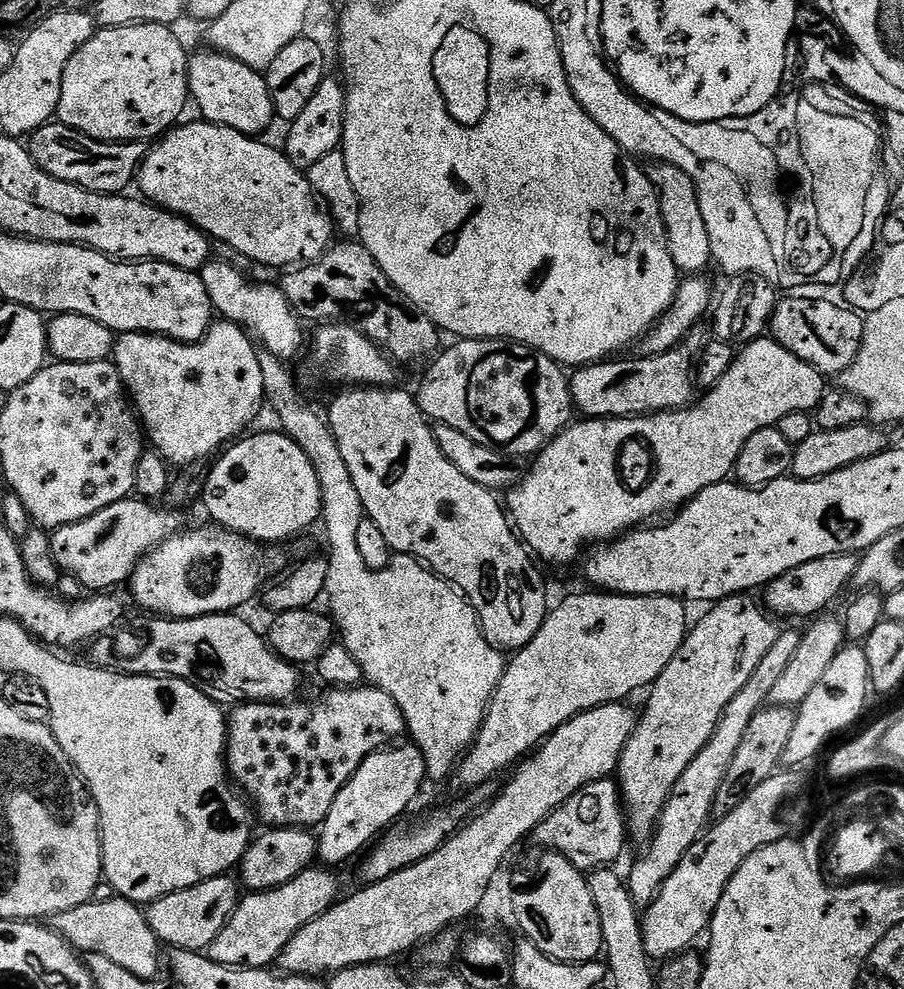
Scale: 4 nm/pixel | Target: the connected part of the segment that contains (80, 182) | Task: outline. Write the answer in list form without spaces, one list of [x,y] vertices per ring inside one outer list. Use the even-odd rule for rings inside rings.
[[[49,122],[41,126],[37,132],[32,133],[26,147],[37,166],[46,170],[50,178],[58,178],[74,186],[82,186],[82,190],[104,192],[107,196],[118,196],[129,191],[128,183],[131,185],[135,181],[146,151],[145,145],[135,140],[95,140],[59,122]]]

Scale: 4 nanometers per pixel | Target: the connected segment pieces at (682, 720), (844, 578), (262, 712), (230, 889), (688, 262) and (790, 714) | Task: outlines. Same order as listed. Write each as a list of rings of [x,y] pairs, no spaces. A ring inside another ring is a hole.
[[[741,594],[715,601],[714,606],[709,607],[712,609],[697,624],[695,621],[689,627],[678,654],[670,658],[670,666],[666,666],[666,670],[662,670],[660,677],[650,686],[644,713],[639,713],[636,728],[620,755],[618,769],[620,799],[626,809],[628,835],[633,841],[651,841],[656,824],[660,821],[660,812],[666,806],[678,778],[682,778],[686,766],[698,758],[698,750],[710,742],[722,718],[722,710],[726,710],[734,694],[746,686],[746,681],[750,674],[754,674],[758,662],[762,662],[766,650],[770,650],[770,646],[774,646],[780,636],[781,629],[776,628],[777,621],[759,603],[756,605],[752,598],[751,595]]]
[[[830,554],[826,558],[814,558],[814,562],[806,562],[802,566],[794,566],[794,570],[786,570],[778,578],[774,578],[763,589],[763,603],[773,617],[808,616],[816,618],[824,612],[844,592],[844,587],[852,584],[856,573],[857,557],[852,554]]]
[[[357,686],[355,688],[329,687],[327,691],[328,693],[325,696],[320,696],[317,700],[310,701],[309,704],[296,704],[300,702],[285,702],[282,704],[244,702],[239,706],[233,707],[236,709],[230,712],[227,717],[228,747],[226,749],[226,767],[229,777],[242,789],[243,795],[254,805],[255,815],[259,819],[261,816],[266,822],[265,825],[273,828],[307,828],[312,830],[323,824],[326,814],[330,814],[330,806],[334,802],[338,790],[342,790],[342,786],[346,786],[348,779],[356,773],[358,766],[362,766],[362,762],[366,757],[371,752],[389,747],[393,742],[401,739],[401,737],[399,738],[400,735],[402,737],[405,735],[404,715],[402,710],[398,710],[398,702],[394,702],[394,698],[380,688],[375,686]]]
[[[228,874],[215,876],[206,882],[198,882],[198,886],[190,886],[186,890],[171,892],[147,905],[146,915],[150,922],[150,930],[154,930],[161,945],[169,949],[204,952],[214,942],[214,938],[218,938],[230,914],[234,914],[241,895],[237,881]]]
[[[657,163],[656,168],[647,169],[652,185],[660,199],[660,213],[666,230],[666,238],[670,246],[670,258],[674,258],[674,266],[680,274],[700,274],[707,264],[713,263],[710,250],[710,233],[706,231],[706,221],[702,219],[702,206],[698,202],[698,194],[690,174],[680,170],[678,166]]]
[[[765,706],[760,709],[754,718],[750,718],[750,727],[742,738],[742,746],[738,746],[738,754],[734,754],[734,762],[730,762],[730,770],[726,770],[726,778],[722,786],[718,786],[718,796],[714,809],[717,817],[730,814],[738,802],[754,790],[766,778],[773,776],[781,767],[786,742],[790,742],[790,733],[794,730],[796,712],[792,708],[782,708],[779,706]]]

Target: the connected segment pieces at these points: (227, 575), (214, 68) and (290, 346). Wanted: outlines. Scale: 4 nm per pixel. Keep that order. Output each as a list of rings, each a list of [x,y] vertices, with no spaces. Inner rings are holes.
[[[219,526],[211,527],[196,528],[193,532],[181,530],[140,559],[130,577],[138,607],[156,612],[152,614],[160,618],[177,620],[219,612],[232,614],[265,587],[264,579],[271,574],[275,558],[264,556],[257,541]]]
[[[215,50],[200,52],[188,61],[188,91],[191,103],[210,124],[221,124],[247,136],[259,137],[271,126],[276,111],[267,79],[257,69]]]
[[[219,258],[213,259],[202,270],[204,285],[212,299],[212,307],[225,320],[231,320],[233,324],[240,325],[245,332],[251,334],[263,346],[263,349],[277,356],[282,361],[291,362],[299,352],[300,347],[305,347],[306,332],[302,327],[302,321],[296,315],[292,303],[284,297],[283,287],[272,284],[255,284],[252,280],[247,280],[238,269],[232,264],[223,264]]]

